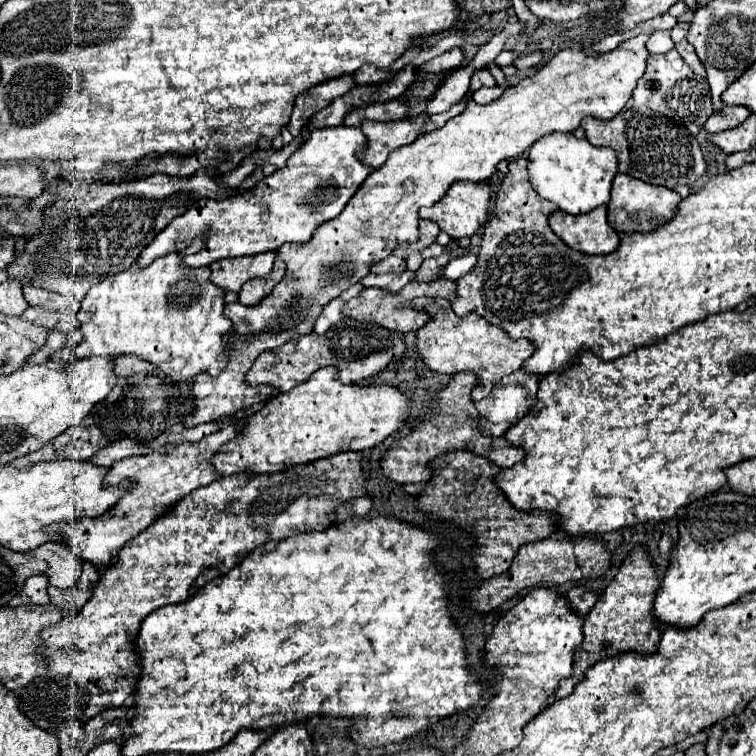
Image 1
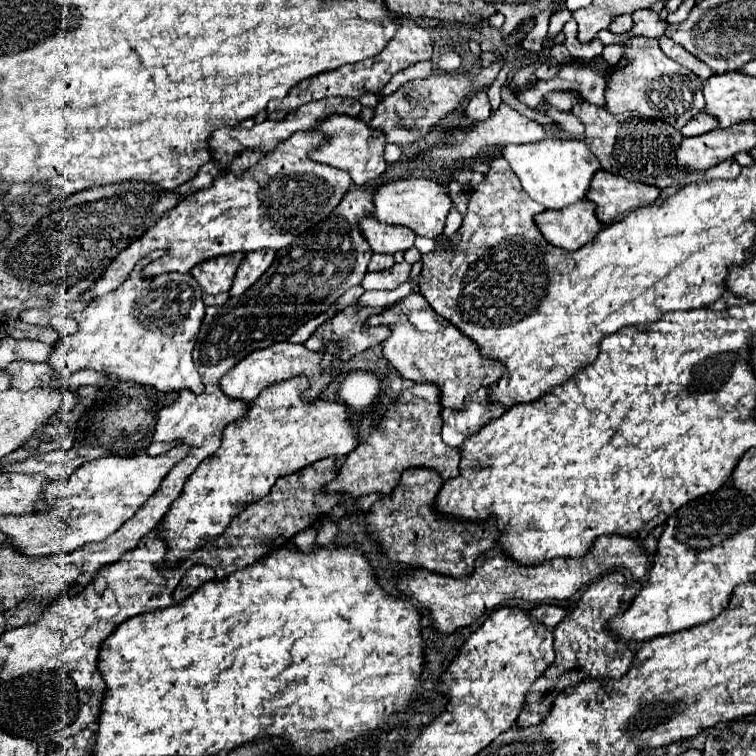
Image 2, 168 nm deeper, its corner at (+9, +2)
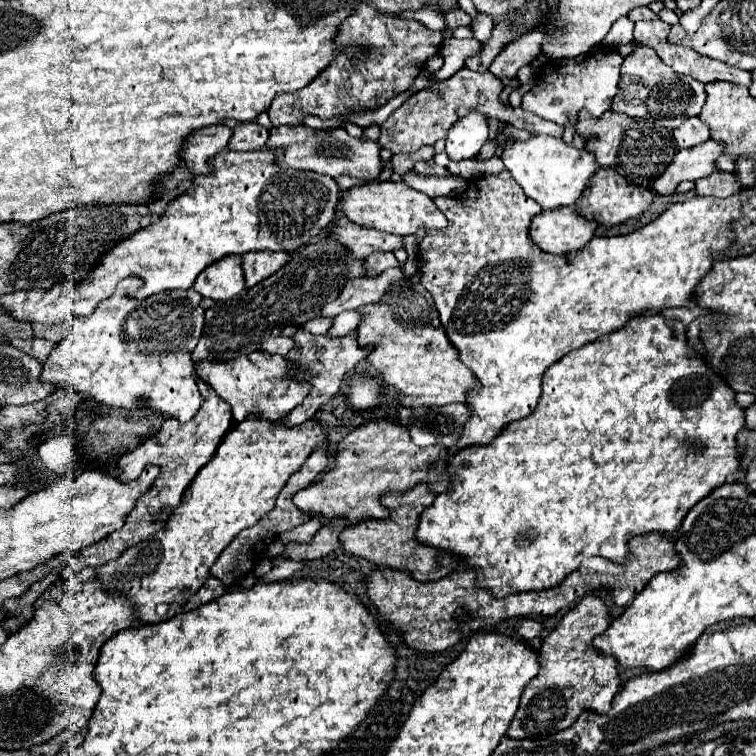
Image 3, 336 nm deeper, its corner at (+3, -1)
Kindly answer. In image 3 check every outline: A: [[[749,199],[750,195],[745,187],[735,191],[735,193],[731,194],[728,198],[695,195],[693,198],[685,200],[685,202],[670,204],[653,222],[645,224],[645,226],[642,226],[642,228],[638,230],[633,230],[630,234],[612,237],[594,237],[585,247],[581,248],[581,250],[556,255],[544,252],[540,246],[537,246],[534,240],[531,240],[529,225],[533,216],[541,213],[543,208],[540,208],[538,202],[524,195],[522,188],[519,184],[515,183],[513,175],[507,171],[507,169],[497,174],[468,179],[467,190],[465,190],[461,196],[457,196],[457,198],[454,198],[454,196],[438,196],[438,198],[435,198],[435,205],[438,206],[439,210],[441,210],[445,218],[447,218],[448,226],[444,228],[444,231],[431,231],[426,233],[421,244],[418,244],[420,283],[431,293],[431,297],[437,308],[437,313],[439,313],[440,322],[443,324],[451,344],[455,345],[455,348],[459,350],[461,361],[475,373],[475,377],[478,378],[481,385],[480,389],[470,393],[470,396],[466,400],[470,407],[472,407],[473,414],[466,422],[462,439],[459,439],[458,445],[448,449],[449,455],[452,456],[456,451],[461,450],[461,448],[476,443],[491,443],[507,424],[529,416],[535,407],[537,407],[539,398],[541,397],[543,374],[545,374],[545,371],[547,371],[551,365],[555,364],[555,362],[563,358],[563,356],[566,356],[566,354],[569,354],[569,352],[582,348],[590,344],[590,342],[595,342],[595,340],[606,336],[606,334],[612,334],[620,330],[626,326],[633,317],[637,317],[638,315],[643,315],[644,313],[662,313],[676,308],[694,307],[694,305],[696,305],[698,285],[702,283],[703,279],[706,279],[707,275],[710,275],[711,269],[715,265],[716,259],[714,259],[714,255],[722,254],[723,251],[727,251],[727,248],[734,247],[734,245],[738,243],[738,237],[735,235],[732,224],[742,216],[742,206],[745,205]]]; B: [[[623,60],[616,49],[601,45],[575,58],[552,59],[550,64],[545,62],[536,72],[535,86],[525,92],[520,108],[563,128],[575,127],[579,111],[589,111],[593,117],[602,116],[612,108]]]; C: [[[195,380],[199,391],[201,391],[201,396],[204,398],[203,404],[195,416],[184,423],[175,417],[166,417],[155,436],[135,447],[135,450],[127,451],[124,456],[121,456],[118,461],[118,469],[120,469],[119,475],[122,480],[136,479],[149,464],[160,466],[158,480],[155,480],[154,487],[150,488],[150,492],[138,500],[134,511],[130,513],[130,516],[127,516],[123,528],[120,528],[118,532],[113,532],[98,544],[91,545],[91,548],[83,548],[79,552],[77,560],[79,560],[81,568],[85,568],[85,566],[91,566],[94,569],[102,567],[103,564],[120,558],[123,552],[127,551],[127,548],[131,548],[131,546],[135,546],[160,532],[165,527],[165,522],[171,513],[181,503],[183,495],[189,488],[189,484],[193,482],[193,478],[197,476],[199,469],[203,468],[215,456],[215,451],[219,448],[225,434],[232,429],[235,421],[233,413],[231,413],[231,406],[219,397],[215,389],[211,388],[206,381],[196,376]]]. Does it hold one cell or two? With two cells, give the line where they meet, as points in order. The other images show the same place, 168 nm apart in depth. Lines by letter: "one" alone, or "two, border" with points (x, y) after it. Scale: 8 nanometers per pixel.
A: one
B: one
C: one

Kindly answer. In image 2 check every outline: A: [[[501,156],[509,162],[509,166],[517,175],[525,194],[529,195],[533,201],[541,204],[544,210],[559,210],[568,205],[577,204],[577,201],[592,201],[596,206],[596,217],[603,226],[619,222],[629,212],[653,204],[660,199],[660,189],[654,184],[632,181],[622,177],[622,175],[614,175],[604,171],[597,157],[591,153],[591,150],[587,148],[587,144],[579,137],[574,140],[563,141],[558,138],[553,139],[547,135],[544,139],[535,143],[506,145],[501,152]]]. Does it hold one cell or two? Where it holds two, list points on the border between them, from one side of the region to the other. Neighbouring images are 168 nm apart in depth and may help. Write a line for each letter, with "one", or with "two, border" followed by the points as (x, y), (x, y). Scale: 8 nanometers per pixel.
A: two, border (602, 168), (591, 177), (585, 194), (586, 199)

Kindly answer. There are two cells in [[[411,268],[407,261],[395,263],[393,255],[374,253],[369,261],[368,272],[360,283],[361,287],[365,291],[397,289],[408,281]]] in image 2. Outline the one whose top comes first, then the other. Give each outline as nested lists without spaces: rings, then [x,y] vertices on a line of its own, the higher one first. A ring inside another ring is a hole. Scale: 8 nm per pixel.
[[[374,253],[369,261],[368,272],[381,272],[389,269],[395,263],[393,255]]]
[[[403,261],[394,263],[389,269],[383,269],[381,272],[367,272],[361,281],[361,287],[365,291],[369,290],[392,290],[399,288],[402,283],[408,281],[412,265]]]

